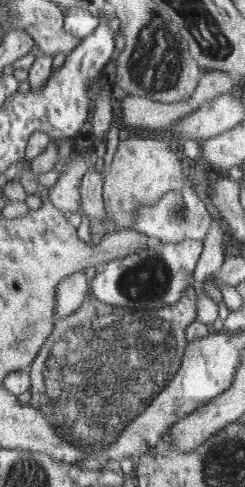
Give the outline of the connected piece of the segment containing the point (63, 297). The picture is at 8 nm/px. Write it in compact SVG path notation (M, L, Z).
M85 269L69 275L67 280L60 284L56 294L56 320L73 315L84 303L88 294L88 284Z

